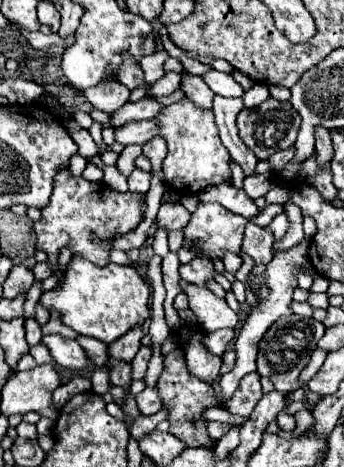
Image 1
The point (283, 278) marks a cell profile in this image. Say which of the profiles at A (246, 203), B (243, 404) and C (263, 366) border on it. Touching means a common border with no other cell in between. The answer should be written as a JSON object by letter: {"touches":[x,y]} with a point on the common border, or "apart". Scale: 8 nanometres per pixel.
{"A":"apart","B":{"touches":[238,387]},"C":{"touches":[262,338]}}

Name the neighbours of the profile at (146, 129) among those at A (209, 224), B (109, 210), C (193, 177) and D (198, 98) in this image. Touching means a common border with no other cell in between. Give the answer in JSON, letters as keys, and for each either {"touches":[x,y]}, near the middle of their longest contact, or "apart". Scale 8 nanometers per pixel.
{"A":"apart","B":"apart","C":{"touches":[159,125]},"D":"apart"}

